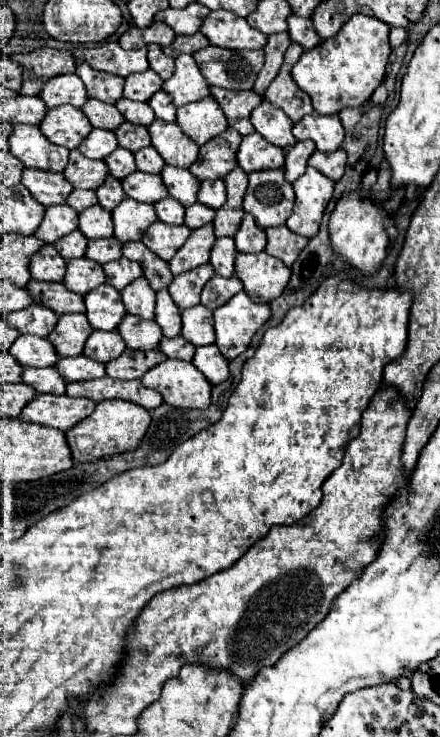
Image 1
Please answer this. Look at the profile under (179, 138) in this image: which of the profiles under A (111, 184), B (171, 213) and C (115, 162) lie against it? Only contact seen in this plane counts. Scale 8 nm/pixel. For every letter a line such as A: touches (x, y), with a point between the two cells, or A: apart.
A: apart
B: apart
C: apart

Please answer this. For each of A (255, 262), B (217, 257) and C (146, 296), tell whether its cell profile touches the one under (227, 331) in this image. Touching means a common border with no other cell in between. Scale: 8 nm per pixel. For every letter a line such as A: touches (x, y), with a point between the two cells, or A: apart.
A: touches (253, 300)
B: apart
C: apart

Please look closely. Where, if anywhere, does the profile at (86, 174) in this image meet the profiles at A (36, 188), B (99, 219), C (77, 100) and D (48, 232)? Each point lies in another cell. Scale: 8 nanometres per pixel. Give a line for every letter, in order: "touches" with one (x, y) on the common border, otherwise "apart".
A: touches (67, 180)
B: apart
C: apart
D: apart

